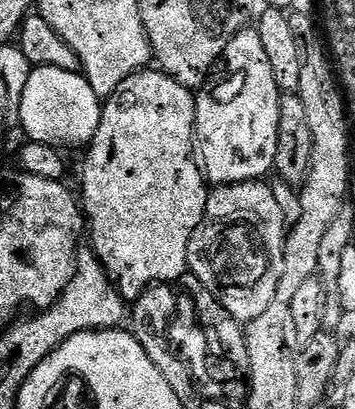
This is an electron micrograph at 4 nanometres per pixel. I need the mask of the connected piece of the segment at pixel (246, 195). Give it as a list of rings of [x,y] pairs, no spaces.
[[[259,180],[219,186],[209,191],[206,215],[188,244],[188,270],[200,278],[201,283],[238,322],[249,324],[264,316],[264,312],[268,312],[268,304],[276,300],[276,288],[280,288],[280,280],[284,276],[287,233],[284,215],[276,204],[270,184]]]

